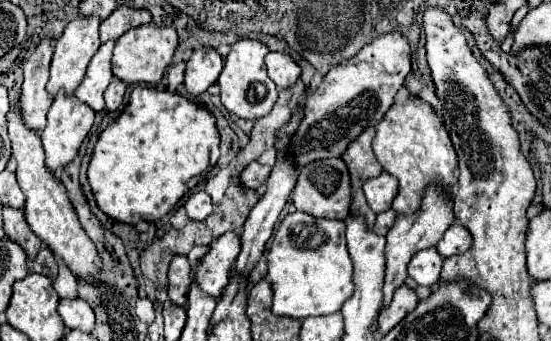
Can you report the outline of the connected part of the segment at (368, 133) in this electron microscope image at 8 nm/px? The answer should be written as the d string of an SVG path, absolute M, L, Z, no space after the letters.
M374 127L364 129L364 133L346 149L346 153L342 155L342 159L348 165L350 171L350 179L352 179L352 213L354 215L362 215L366 219L366 227L372 231L376 215L372 213L372 209L368 209L366 197L362 193L362 183L368 177L378 177L382 173L382 165L376 161L374 153L372 153L372 137L376 135Z

